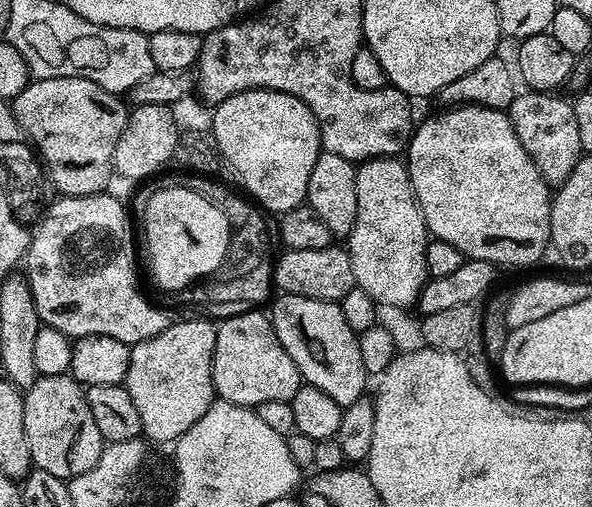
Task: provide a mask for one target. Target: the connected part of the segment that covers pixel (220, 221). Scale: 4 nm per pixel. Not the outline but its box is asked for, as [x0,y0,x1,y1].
[142,185,232,291]

